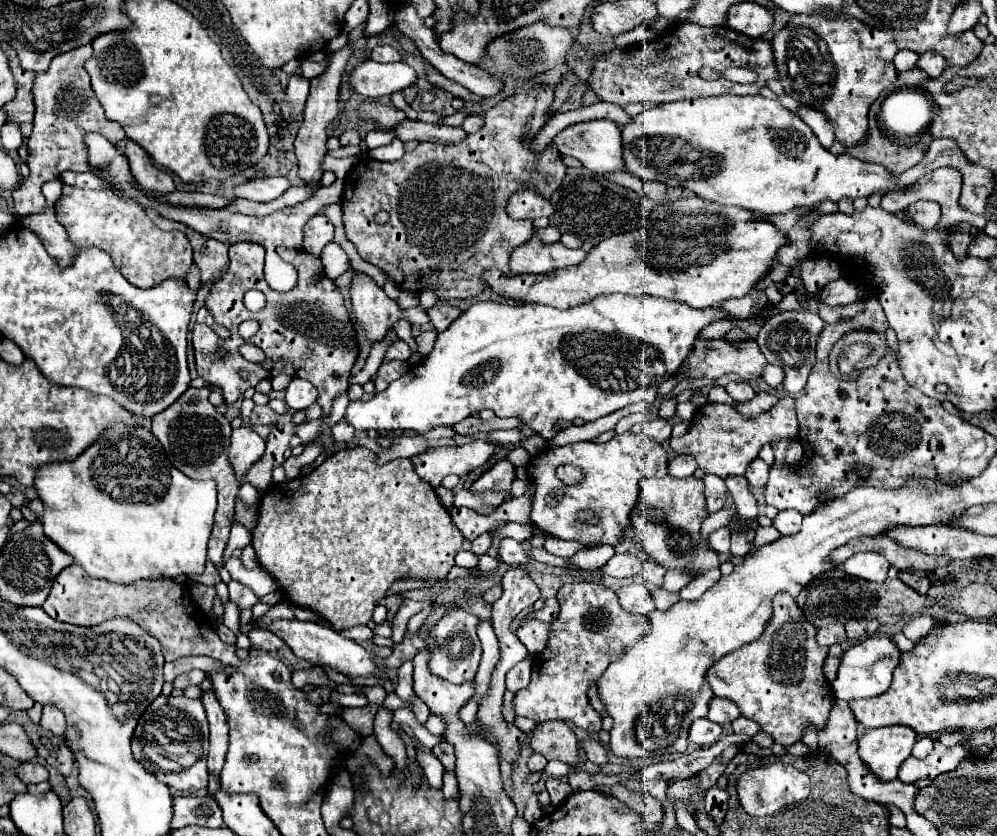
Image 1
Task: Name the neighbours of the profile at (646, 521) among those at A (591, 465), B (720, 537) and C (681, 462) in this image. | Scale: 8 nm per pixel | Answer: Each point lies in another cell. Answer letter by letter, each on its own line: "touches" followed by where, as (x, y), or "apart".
A: touches (638, 493)
B: touches (713, 549)
C: touches (679, 477)

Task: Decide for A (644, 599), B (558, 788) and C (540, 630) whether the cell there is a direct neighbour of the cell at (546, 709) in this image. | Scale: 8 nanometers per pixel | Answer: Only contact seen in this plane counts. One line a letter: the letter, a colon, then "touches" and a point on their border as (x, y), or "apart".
A: touches (627, 611)
B: apart
C: touches (547, 643)

